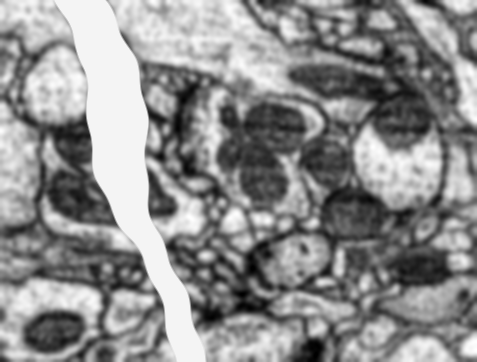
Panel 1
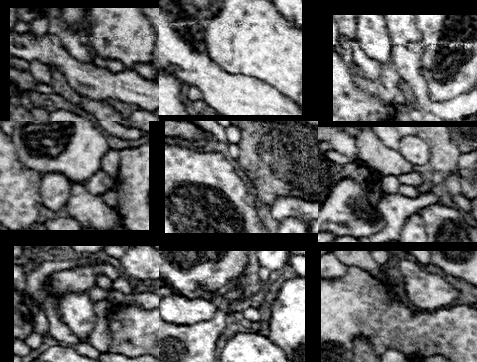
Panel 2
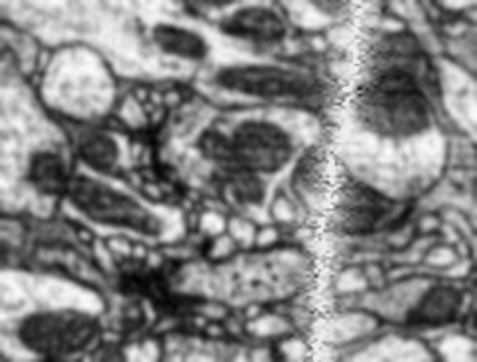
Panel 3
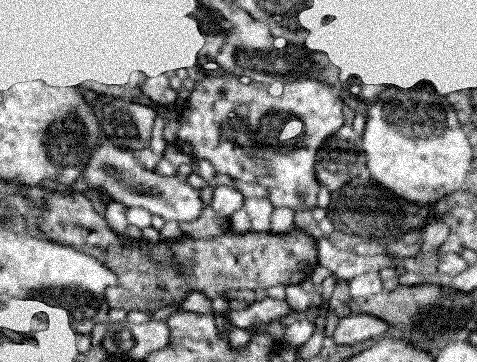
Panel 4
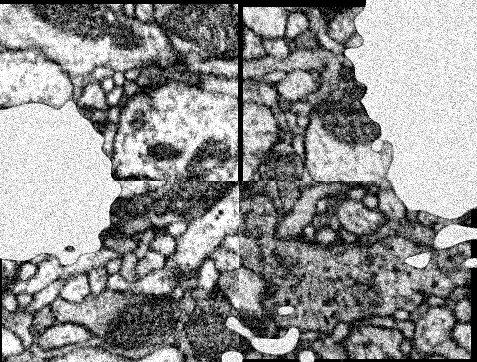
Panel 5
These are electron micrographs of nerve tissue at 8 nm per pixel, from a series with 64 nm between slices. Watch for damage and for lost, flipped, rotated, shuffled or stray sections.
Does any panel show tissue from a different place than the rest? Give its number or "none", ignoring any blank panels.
2

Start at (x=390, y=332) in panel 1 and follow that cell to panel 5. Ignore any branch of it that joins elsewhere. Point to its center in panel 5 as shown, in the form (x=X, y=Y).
(x=60, y=334)

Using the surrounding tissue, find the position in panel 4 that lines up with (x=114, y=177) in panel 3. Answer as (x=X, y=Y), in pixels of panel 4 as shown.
(x=135, y=153)

